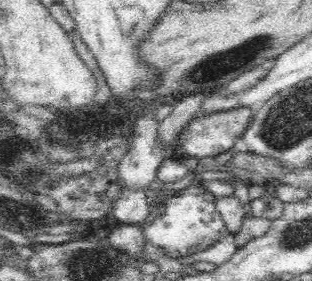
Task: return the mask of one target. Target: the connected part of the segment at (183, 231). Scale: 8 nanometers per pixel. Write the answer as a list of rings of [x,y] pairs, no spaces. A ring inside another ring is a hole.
[[[189,186],[176,191],[156,208],[156,218],[144,226],[146,242],[161,246],[171,258],[205,250],[228,233],[225,222],[213,204],[213,193],[203,186]]]

